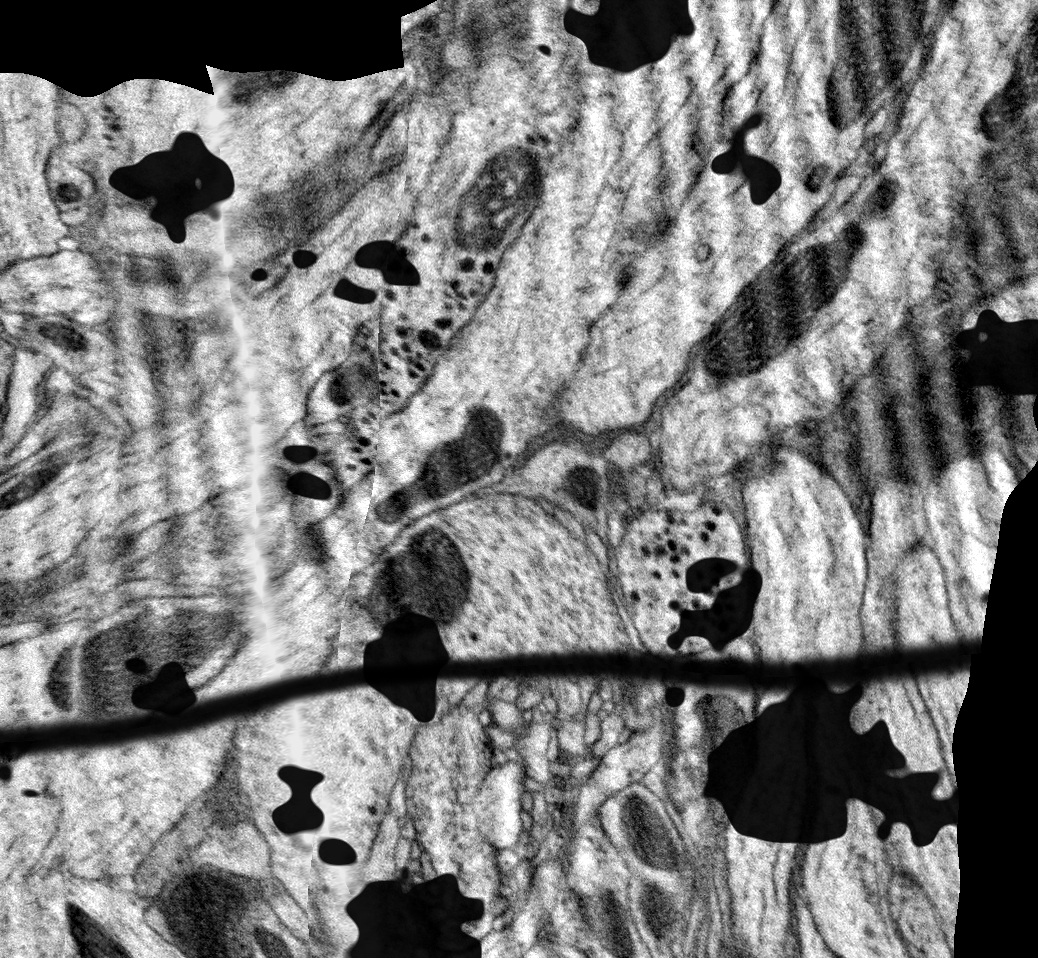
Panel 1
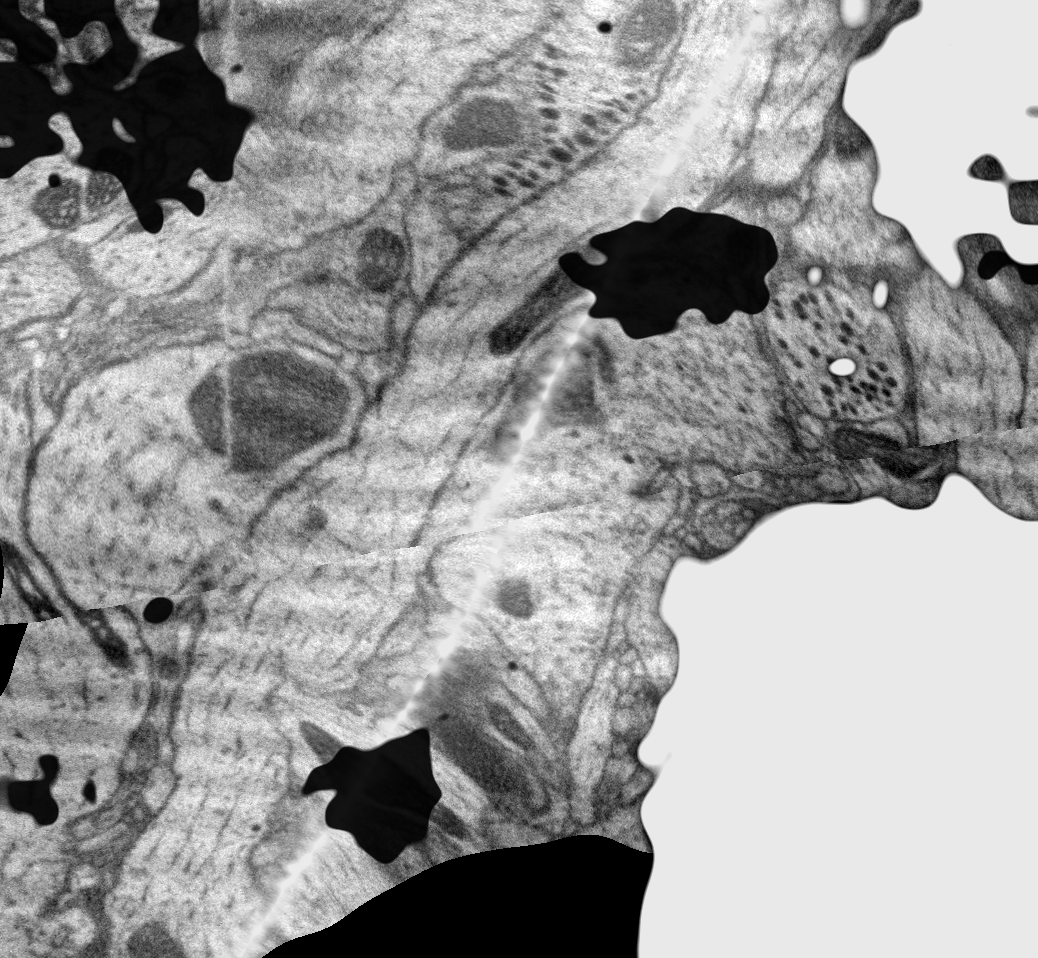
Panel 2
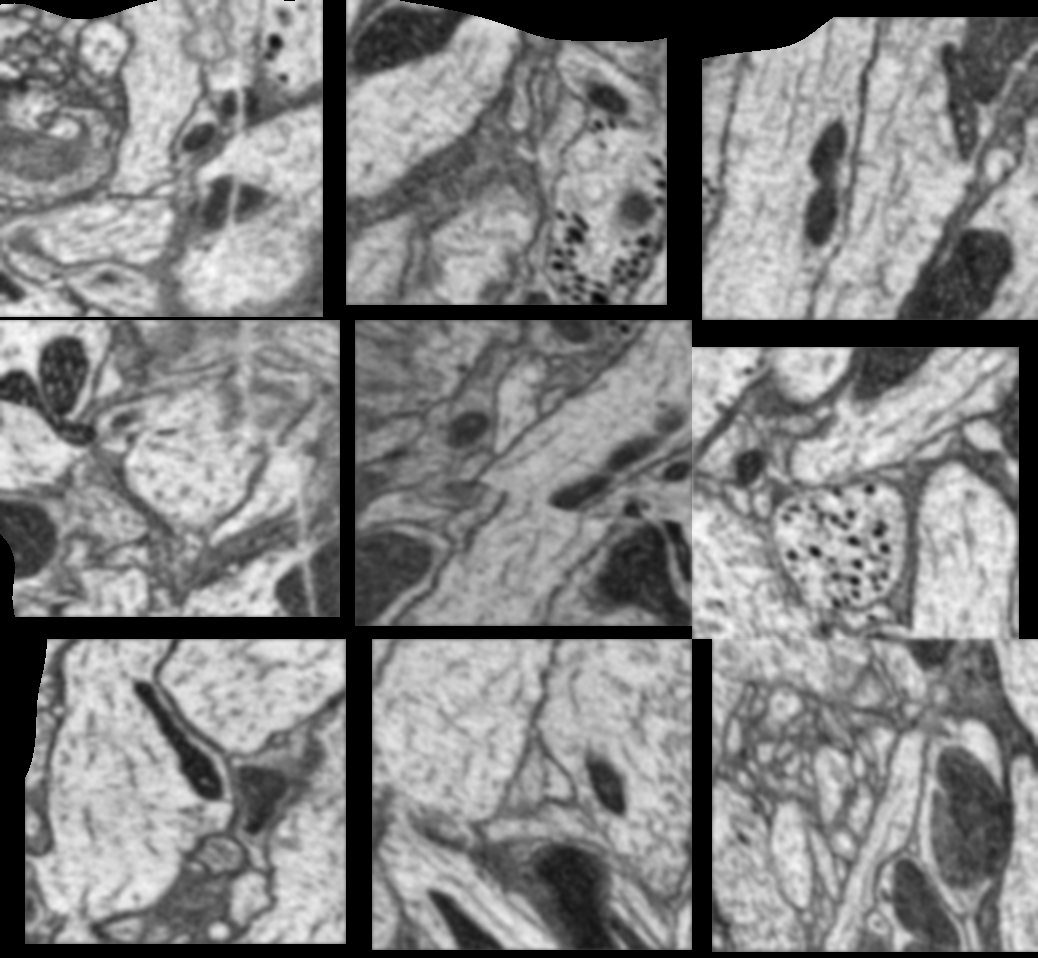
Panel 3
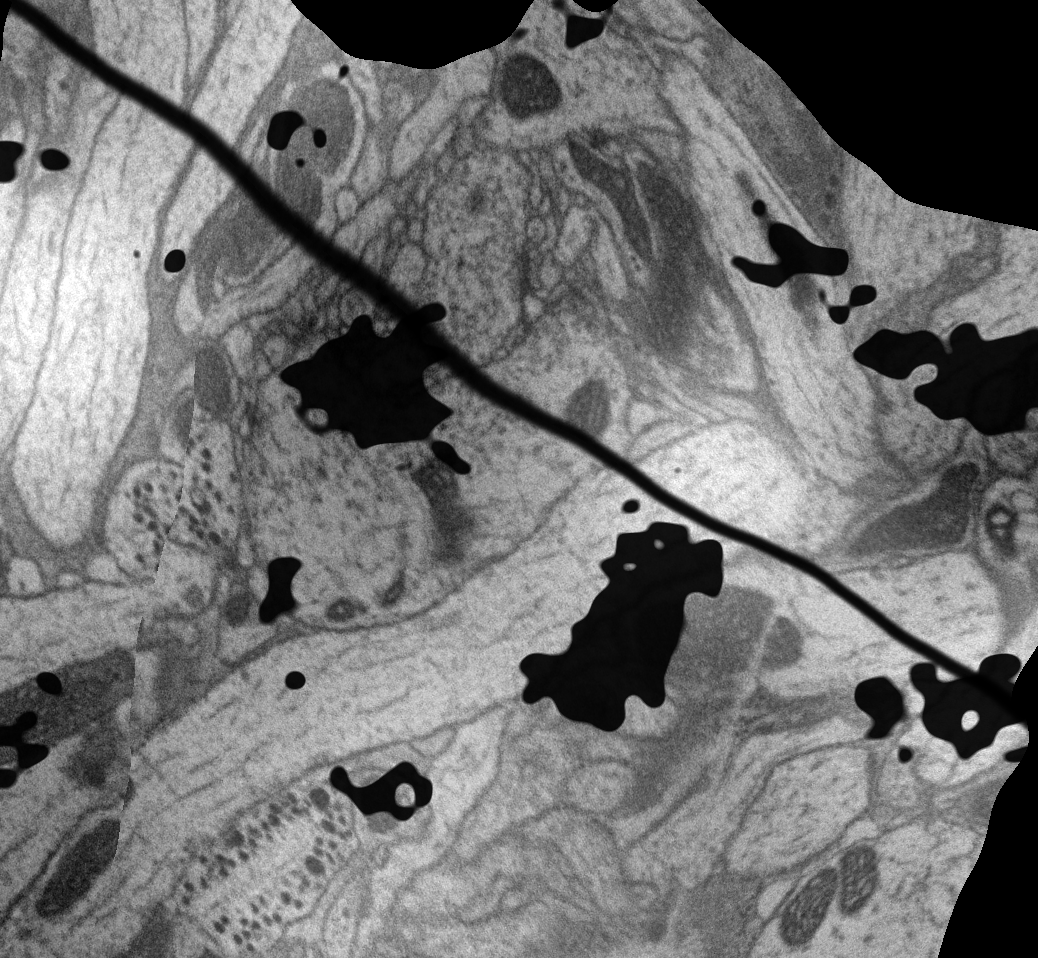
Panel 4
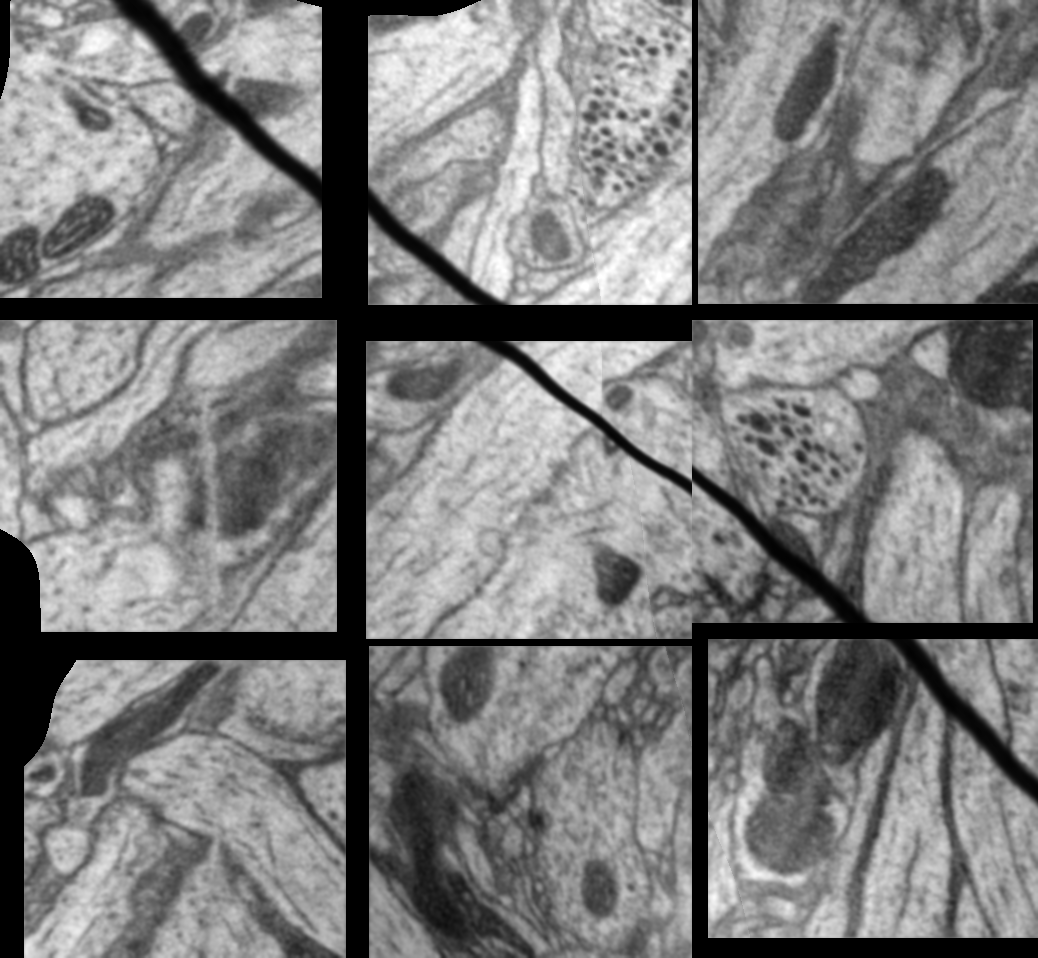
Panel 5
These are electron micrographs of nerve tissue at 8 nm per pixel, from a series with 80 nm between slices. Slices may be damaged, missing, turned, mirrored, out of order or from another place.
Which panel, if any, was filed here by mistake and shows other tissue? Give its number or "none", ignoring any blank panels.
none

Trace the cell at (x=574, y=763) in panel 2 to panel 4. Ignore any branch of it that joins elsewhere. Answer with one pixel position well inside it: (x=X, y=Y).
(x=574, y=229)

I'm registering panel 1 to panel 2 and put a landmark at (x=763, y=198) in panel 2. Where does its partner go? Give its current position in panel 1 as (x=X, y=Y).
(x=611, y=431)

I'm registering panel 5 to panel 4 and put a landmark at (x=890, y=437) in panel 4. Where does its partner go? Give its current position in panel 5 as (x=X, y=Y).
(x=159, y=796)

